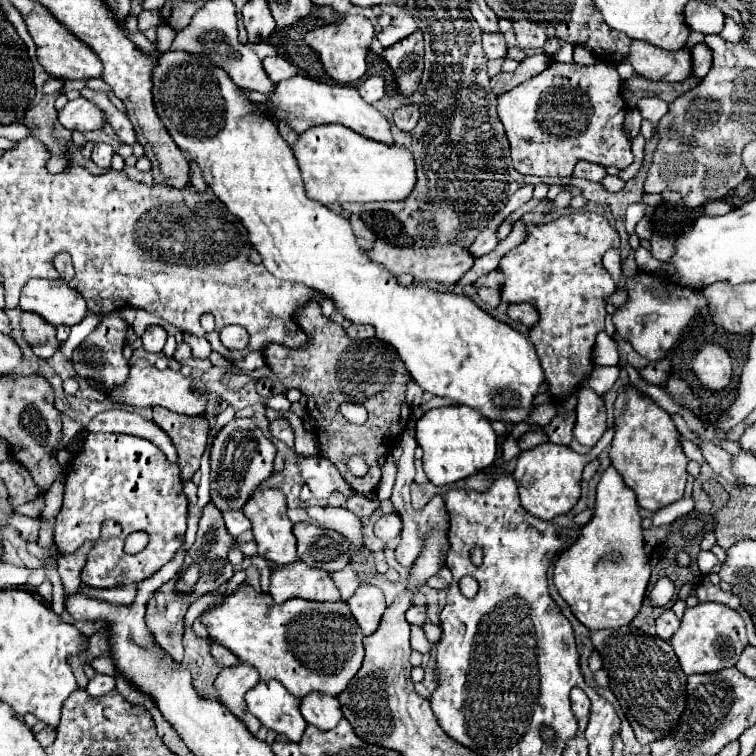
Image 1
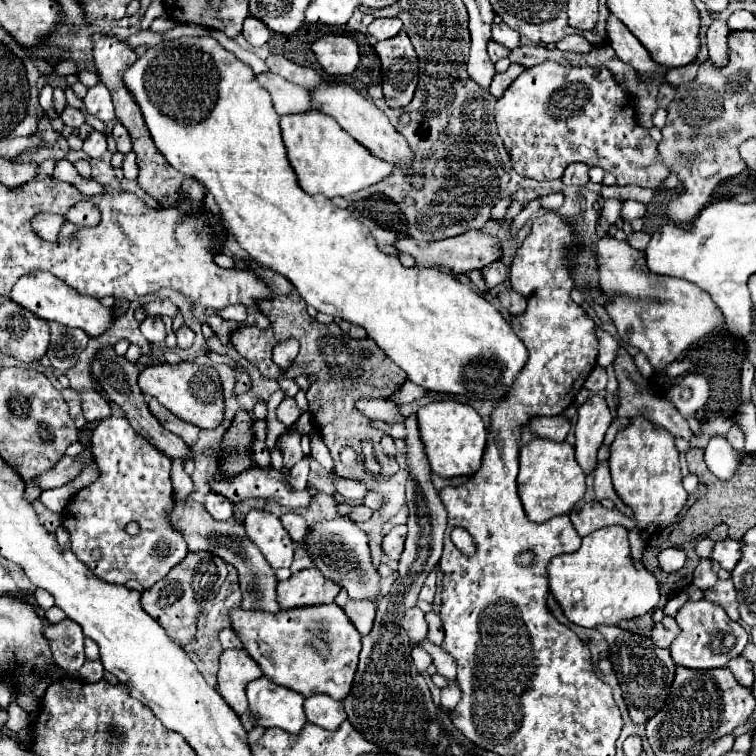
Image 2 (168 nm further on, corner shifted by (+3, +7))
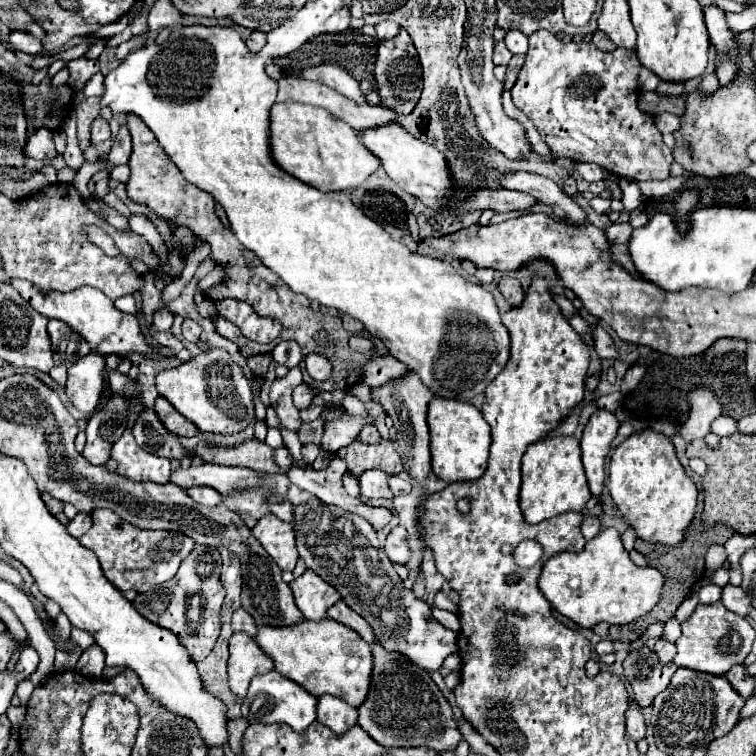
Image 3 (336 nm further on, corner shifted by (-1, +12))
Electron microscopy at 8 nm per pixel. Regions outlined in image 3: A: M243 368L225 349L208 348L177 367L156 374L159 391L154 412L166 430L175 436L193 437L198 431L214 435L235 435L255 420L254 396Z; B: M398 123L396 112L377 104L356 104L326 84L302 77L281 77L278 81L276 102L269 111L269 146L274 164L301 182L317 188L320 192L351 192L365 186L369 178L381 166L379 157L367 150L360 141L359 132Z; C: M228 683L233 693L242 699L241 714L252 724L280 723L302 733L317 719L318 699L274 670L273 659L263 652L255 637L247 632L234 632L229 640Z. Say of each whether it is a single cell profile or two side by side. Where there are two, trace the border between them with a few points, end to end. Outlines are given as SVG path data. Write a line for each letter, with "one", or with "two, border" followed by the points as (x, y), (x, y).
A: two, border (160, 396), (162, 395), (198, 430)
B: two, border (276, 101), (291, 99), (324, 107), (358, 132)
C: two, border (273, 669), (257, 674), (249, 682), (243, 699)

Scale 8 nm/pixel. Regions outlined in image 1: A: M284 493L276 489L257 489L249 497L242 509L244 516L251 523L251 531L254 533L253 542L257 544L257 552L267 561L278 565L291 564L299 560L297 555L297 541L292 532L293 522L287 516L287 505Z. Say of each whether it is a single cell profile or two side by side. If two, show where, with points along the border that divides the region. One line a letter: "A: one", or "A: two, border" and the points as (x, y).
A: one

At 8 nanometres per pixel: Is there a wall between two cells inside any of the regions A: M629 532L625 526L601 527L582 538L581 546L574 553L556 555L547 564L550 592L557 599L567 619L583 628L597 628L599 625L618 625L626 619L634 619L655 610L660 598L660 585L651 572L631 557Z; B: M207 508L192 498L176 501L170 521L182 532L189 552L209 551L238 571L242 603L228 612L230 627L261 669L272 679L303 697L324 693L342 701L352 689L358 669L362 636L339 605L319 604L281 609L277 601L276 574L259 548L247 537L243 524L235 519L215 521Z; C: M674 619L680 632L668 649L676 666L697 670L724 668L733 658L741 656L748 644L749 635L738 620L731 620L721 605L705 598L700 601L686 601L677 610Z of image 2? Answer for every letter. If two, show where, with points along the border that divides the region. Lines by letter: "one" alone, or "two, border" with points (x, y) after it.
A: one
B: two, border (239, 607), (270, 612), (280, 609)
C: one

